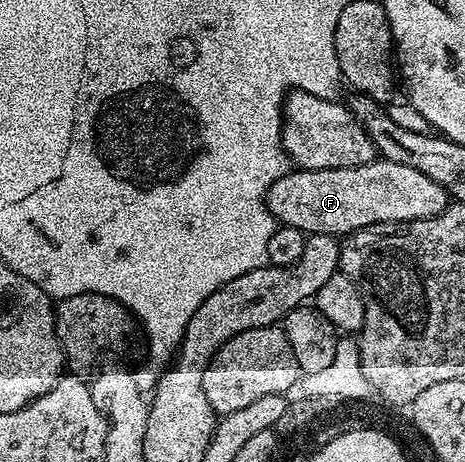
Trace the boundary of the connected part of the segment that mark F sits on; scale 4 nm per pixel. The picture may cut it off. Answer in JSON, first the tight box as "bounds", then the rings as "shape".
{"bounds":[266,159,449,235],"shape":[[[375,159],[356,167],[295,168],[276,179],[266,194],[266,205],[275,222],[307,235],[349,235],[364,226],[384,222],[423,221],[442,213],[449,204],[449,194],[434,179],[414,167],[385,159]]]}

